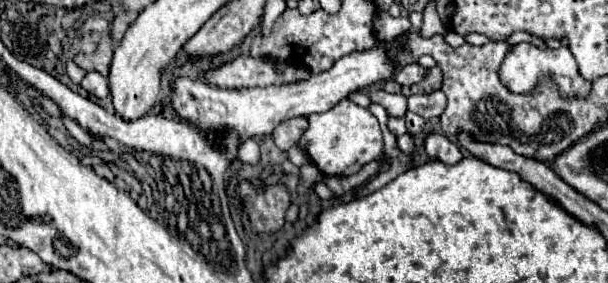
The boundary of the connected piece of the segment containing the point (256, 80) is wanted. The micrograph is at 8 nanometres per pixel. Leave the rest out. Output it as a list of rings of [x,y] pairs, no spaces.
[[[241,55],[231,63],[221,65],[207,73],[207,83],[221,89],[251,89],[251,87],[269,87],[269,85],[287,85],[309,79],[311,71],[307,67],[291,65],[283,73],[275,73],[269,59],[255,59]]]

